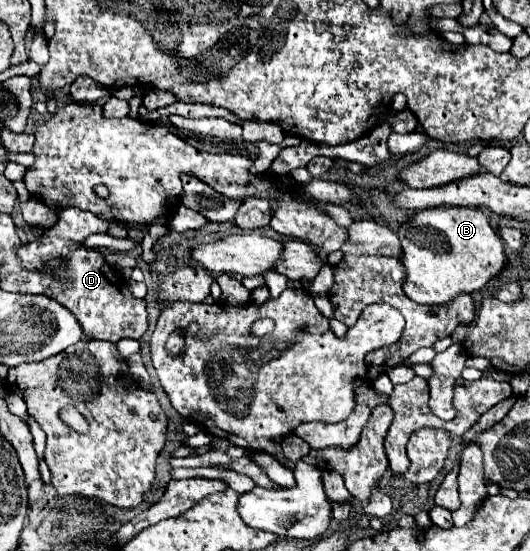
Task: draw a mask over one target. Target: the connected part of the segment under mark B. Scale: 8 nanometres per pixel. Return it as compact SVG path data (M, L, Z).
M441 206L419 210L411 222L399 228L397 236L405 248L405 256L401 258L407 268L405 294L417 304L443 306L459 294L483 290L507 266L499 234L477 208Z

